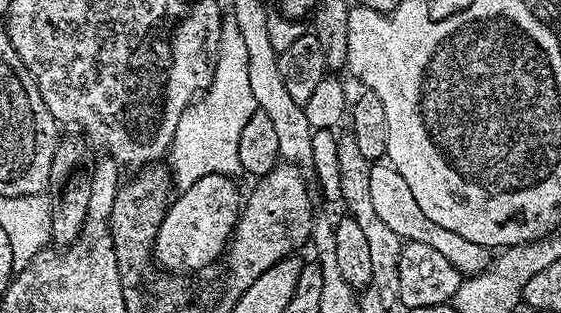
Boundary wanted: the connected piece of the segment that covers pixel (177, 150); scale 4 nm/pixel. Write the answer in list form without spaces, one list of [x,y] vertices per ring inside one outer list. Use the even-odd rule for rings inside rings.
[[[232,16],[222,17],[221,39],[211,84],[203,97],[194,100],[183,112],[179,118],[179,128],[175,128],[173,145],[169,147],[167,160],[173,164],[172,185],[183,191],[212,174],[240,175],[239,136],[256,110],[257,101],[247,76],[247,44],[243,42],[243,32]]]

